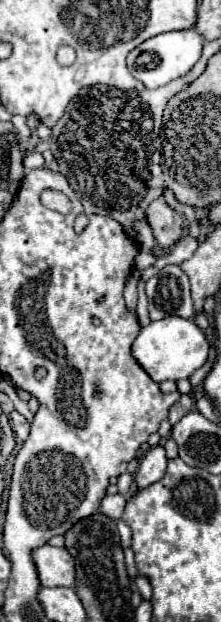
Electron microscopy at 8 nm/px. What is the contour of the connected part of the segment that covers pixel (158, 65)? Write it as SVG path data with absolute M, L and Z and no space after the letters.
M194 29L160 33L156 37L146 39L134 51L128 53L128 71L138 81L142 81L146 89L158 89L158 87L186 75L200 59L202 45L204 45L204 41L202 41L202 37L198 37L198 33L194 33Z

